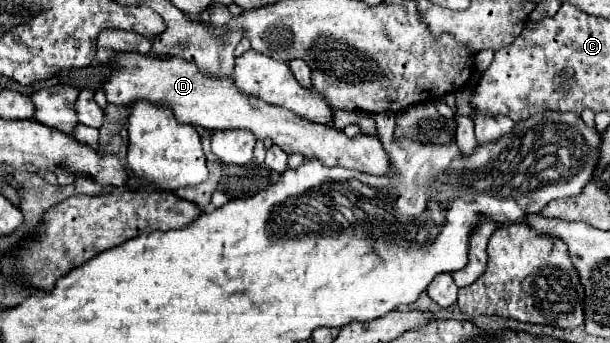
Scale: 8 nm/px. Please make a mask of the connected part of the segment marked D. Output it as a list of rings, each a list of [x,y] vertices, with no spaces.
[[[121,53],[113,59],[113,71],[111,71],[111,77],[103,85],[103,91],[107,95],[107,101],[113,103],[113,105],[125,105],[127,107],[137,99],[147,99],[151,103],[159,103],[159,101],[167,103],[175,111],[175,117],[179,121],[191,123],[191,125],[197,125],[197,127],[205,127],[205,129],[251,129],[257,139],[271,139],[273,145],[281,147],[289,155],[299,153],[305,159],[319,159],[325,165],[341,165],[341,167],[347,167],[347,169],[373,173],[373,175],[385,175],[387,171],[391,171],[391,163],[387,163],[387,153],[383,151],[383,145],[379,143],[377,137],[371,137],[371,135],[347,137],[343,131],[339,131],[331,125],[311,123],[309,119],[299,117],[285,107],[271,105],[271,103],[265,103],[263,99],[241,93],[231,77],[209,75],[209,73],[201,71],[193,61],[187,61],[187,59],[179,59],[179,57],[165,59],[165,57],[147,57],[147,55],[141,55],[141,53]]]

